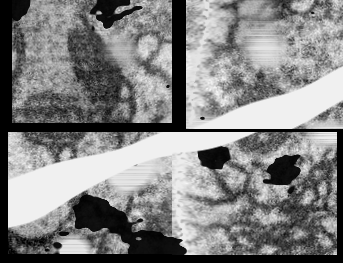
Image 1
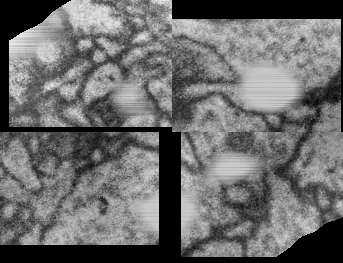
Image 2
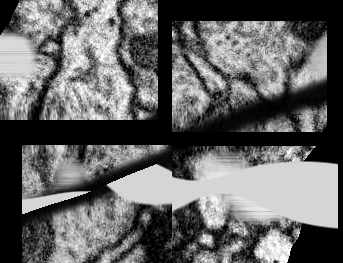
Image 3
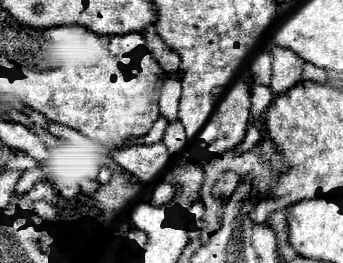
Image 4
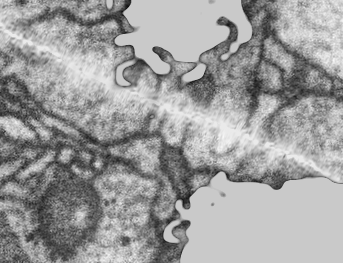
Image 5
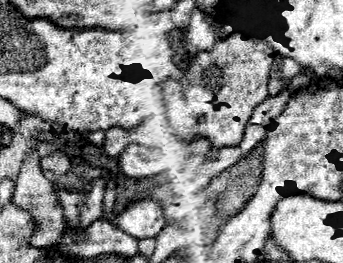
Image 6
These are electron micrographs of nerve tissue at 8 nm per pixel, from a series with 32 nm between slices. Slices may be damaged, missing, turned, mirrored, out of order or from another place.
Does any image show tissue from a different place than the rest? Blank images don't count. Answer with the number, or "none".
1

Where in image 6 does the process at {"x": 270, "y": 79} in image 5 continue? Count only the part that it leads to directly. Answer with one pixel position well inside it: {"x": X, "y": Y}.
{"x": 288, "y": 67}

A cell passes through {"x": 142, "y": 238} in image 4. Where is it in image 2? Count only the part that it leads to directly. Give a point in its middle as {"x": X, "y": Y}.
{"x": 84, "y": 45}

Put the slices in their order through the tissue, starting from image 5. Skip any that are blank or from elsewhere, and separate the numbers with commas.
5, 4, 2, 6, 3

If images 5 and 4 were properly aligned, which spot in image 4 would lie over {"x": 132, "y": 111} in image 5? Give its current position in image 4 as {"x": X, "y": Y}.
{"x": 135, "y": 120}

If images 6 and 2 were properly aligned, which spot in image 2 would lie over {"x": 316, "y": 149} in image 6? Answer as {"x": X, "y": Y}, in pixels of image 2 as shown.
{"x": 276, "y": 45}

